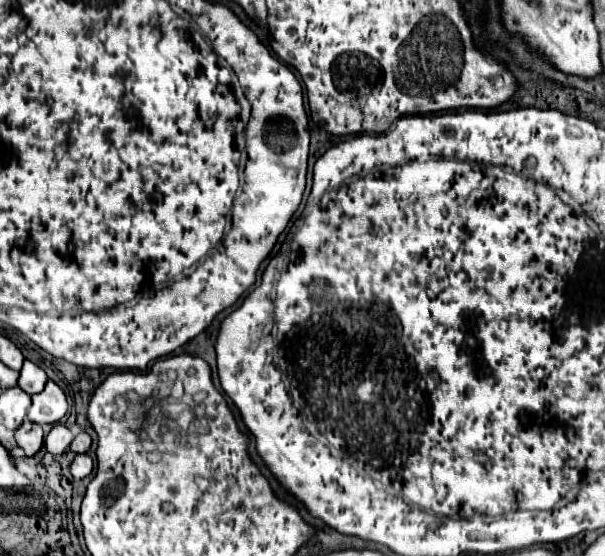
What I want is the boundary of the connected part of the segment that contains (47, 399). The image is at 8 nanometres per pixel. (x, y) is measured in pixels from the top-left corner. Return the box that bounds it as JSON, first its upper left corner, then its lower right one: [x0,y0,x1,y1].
[27,380,69,426]

